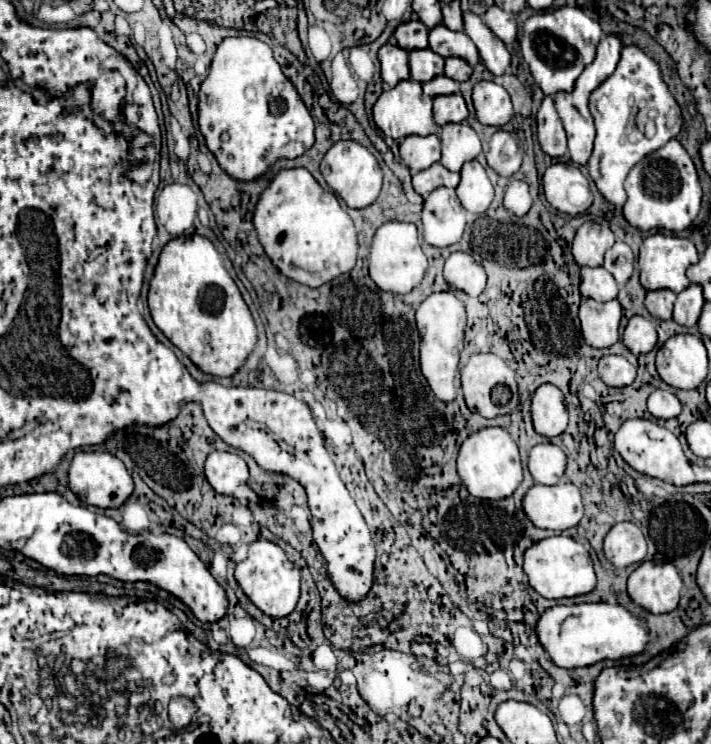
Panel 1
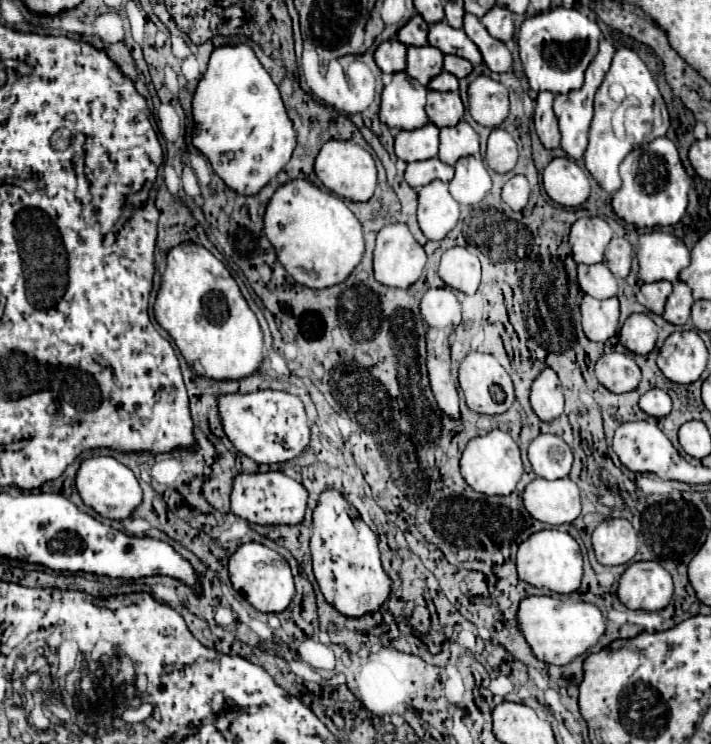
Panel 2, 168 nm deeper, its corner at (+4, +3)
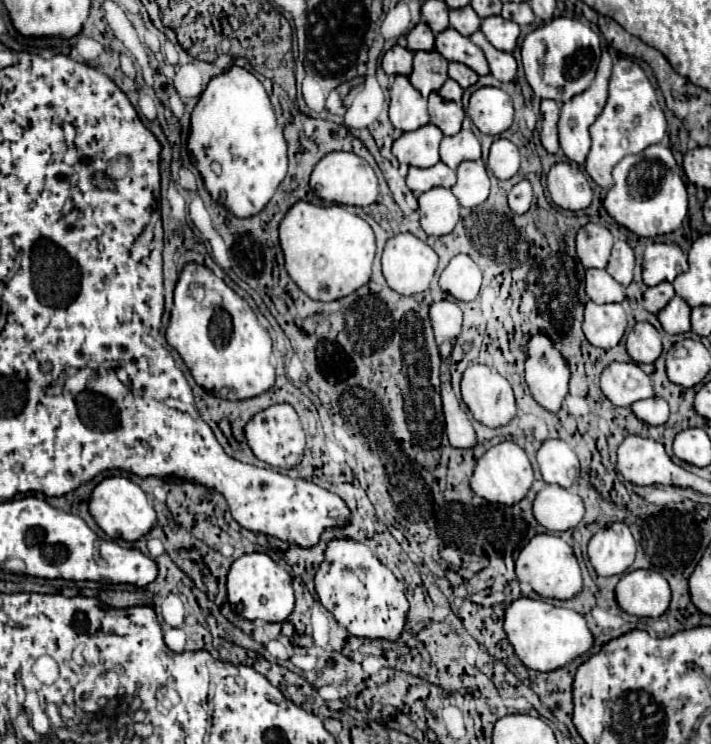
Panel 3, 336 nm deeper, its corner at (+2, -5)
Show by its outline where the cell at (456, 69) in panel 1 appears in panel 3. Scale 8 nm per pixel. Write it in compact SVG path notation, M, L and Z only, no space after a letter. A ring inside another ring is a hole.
M449 63L449 77L457 81L463 89L467 89L469 85L473 85L479 79L479 75L463 63Z

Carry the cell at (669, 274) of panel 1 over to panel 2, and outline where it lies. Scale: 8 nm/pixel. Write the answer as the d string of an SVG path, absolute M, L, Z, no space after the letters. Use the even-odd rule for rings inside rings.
M653 231L639 237L637 249L639 277L645 283L677 281L681 269L689 265L689 249L675 235Z

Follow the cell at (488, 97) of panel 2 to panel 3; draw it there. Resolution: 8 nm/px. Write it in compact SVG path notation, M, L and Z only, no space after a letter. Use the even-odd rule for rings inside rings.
M481 87L471 95L466 114L481 133L495 137L511 127L513 103L503 89Z

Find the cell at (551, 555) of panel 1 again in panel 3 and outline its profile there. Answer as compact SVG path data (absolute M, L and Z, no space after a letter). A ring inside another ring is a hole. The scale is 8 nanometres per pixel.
M543 533L543 535L535 535L519 553L517 561L515 561L515 573L517 579L521 583L531 585L531 589L547 599L571 599L575 597L581 587L583 587L583 577L581 577L581 569L577 563L577 557L573 553L573 549L559 537L559 535L551 535L551 533Z

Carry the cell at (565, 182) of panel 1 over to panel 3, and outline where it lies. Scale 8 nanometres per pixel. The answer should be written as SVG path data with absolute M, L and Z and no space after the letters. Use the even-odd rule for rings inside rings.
M557 163L547 173L547 191L553 203L567 211L579 211L591 205L593 191L579 167Z

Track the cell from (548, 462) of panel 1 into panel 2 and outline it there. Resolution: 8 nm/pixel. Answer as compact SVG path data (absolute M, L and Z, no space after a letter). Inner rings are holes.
M539 435L529 445L529 461L535 475L543 479L567 477L573 463L569 445L557 435Z

